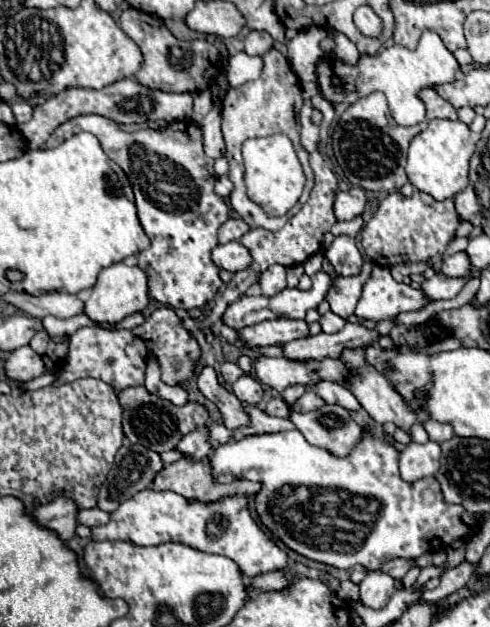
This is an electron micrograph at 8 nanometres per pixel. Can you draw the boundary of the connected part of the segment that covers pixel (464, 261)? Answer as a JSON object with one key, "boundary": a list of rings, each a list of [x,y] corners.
{"boundary":[[[457,252],[443,260],[443,274],[449,278],[465,278],[473,270],[469,256],[465,252]]]}

